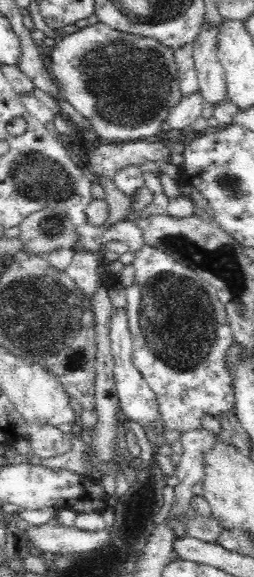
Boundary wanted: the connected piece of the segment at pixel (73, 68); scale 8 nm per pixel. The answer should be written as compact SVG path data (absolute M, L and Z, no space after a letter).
M98 22L64 36L48 57L48 69L59 88L61 96L80 112L94 128L94 136L112 143L155 139L169 113L180 103L182 90L178 76L175 51L166 49L153 38L114 30Z

